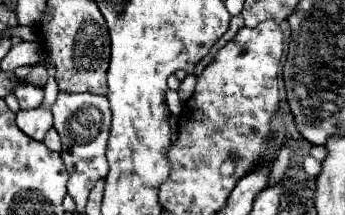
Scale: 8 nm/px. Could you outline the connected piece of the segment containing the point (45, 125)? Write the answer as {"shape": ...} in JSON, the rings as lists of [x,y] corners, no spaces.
{"shape":[[[45,53],[42,54],[39,64],[47,67],[47,71],[49,71],[49,81],[43,87],[45,101],[37,109],[27,109],[27,111],[17,113],[17,127],[35,141],[43,141],[45,133],[51,129],[51,125],[53,125],[51,107],[53,107],[53,101],[57,101],[57,95],[59,95],[56,79],[53,79],[51,61],[49,61],[49,57]]]}

